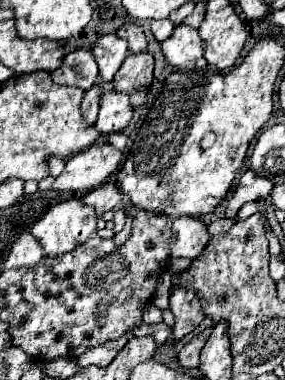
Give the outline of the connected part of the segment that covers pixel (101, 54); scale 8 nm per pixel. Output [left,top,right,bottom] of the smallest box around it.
[93,34,127,82]

